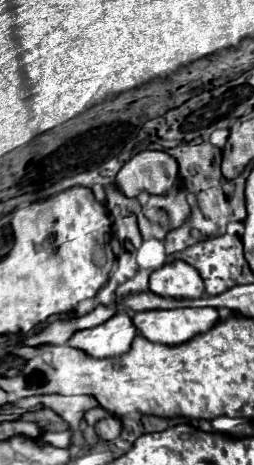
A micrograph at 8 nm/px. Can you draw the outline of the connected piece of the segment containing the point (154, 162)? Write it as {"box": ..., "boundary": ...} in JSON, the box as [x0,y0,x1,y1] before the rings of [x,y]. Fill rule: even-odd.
{"box":[116,151,178,197],"boundary":[[[164,151],[136,153],[116,175],[116,185],[126,197],[140,191],[150,195],[164,195],[178,179],[178,163]]]}

